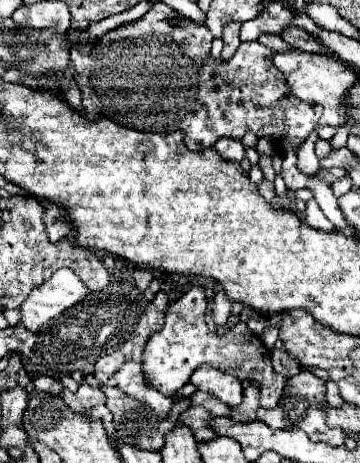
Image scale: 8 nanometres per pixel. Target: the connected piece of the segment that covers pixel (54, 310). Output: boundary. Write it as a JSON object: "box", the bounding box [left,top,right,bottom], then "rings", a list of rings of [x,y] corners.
{"box":[21,268,91,332],"rings":[[[61,268],[43,286],[31,290],[27,300],[21,304],[21,322],[27,330],[37,332],[43,324],[59,318],[65,310],[69,310],[69,306],[75,306],[89,296],[89,292],[91,290],[83,286],[75,272]]]}

